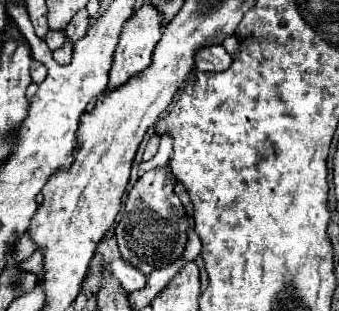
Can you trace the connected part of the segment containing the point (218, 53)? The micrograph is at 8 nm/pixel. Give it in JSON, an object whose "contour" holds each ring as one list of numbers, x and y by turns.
{"contour":[[208,46,208,48,200,48,198,56,196,56,196,70,200,72,222,72,232,64,230,54,222,48,222,46]]}

